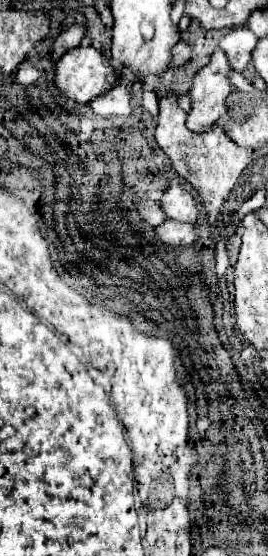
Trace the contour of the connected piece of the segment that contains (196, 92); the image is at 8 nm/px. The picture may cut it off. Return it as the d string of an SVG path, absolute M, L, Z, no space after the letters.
M217 48L212 53L210 65L200 69L192 81L188 91L190 111L186 119L186 127L194 133L206 131L214 125L218 117L226 113L226 97L230 95L230 81L228 81L230 65L222 49Z

